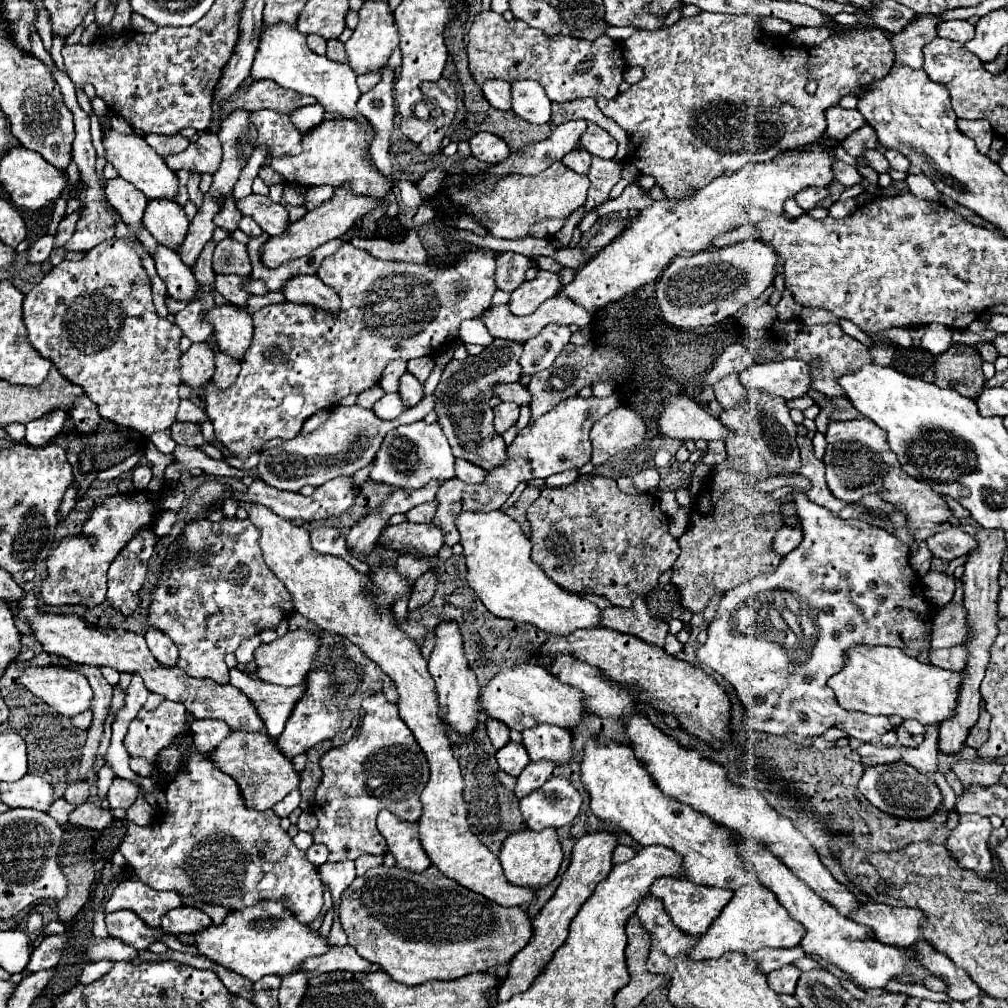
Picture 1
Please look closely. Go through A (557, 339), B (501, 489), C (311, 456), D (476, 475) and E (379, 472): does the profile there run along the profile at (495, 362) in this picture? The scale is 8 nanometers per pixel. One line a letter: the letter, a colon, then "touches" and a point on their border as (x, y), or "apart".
A: touches (518, 362)
B: touches (501, 463)
C: touches (435, 401)
D: touches (472, 463)
E: touches (447, 439)

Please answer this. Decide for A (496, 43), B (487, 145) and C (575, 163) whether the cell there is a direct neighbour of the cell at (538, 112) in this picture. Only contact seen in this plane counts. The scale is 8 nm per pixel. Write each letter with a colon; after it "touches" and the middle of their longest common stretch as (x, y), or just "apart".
A: touches (537, 82)
B: apart
C: apart

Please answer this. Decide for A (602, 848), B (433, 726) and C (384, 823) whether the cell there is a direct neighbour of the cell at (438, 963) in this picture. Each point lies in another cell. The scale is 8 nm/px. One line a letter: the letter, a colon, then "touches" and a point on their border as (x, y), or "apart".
A: touches (527, 941)
B: touches (471, 889)
C: touches (412, 870)

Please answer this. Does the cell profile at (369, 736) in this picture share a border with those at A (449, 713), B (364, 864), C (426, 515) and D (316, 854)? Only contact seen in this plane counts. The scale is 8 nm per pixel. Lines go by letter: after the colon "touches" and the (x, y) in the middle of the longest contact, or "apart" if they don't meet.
A: apart
B: touches (368, 853)
C: apart
D: touches (326, 847)

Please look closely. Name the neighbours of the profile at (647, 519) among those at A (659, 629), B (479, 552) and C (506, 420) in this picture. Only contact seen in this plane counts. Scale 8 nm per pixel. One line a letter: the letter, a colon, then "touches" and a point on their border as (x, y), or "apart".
A: touches (630, 606)
B: touches (545, 572)
C: apart

